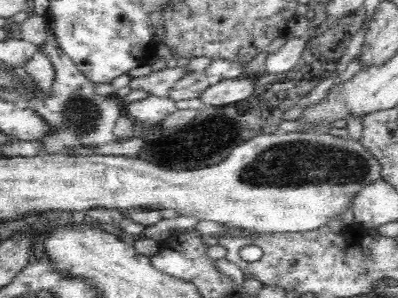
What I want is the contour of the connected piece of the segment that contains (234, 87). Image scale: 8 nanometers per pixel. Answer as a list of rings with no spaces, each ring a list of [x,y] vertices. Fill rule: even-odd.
[[[244,76],[221,80],[216,85],[208,86],[200,95],[200,99],[206,106],[223,107],[248,99],[252,93],[252,77]]]

